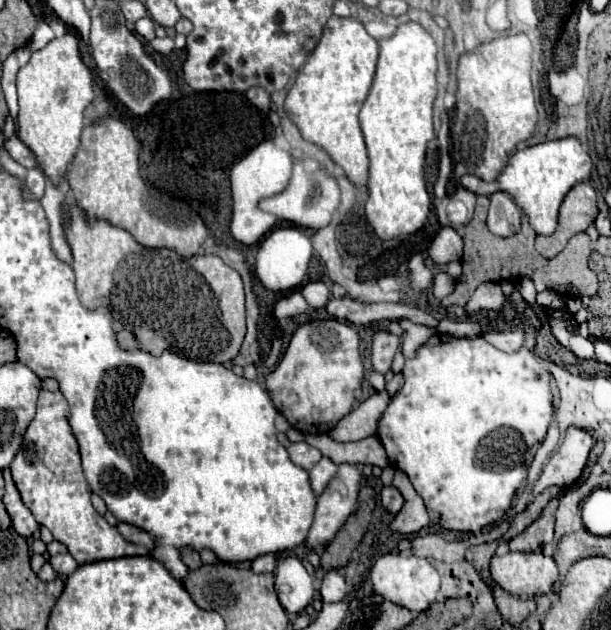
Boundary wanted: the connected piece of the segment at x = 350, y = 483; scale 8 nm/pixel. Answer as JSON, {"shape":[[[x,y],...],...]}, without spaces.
{"shape":[[[350,463],[338,465],[336,475],[330,479],[324,493],[318,497],[314,523],[306,539],[308,547],[316,549],[328,545],[334,539],[336,531],[356,509],[358,485],[360,485],[360,471]]]}

